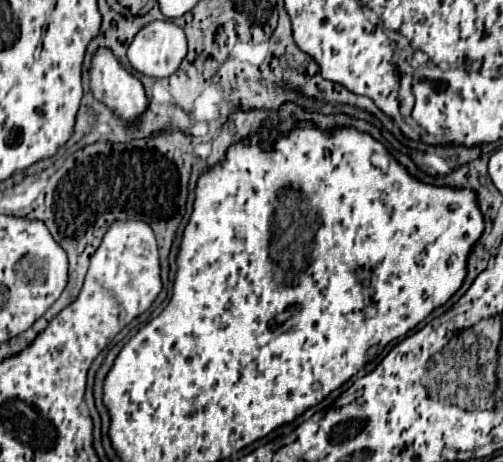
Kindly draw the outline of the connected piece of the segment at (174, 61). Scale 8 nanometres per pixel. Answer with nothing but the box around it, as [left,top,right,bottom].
[127,20,185,78]

